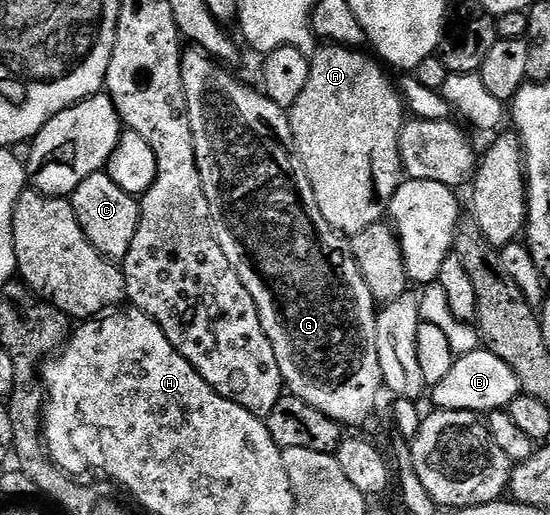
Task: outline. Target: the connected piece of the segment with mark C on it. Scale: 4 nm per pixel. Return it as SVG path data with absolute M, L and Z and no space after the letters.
M97 171L87 177L87 181L79 181L73 190L71 202L87 241L95 245L97 252L110 261L125 260L141 224L138 196L119 189L119 185L115 185L115 181L105 171Z

